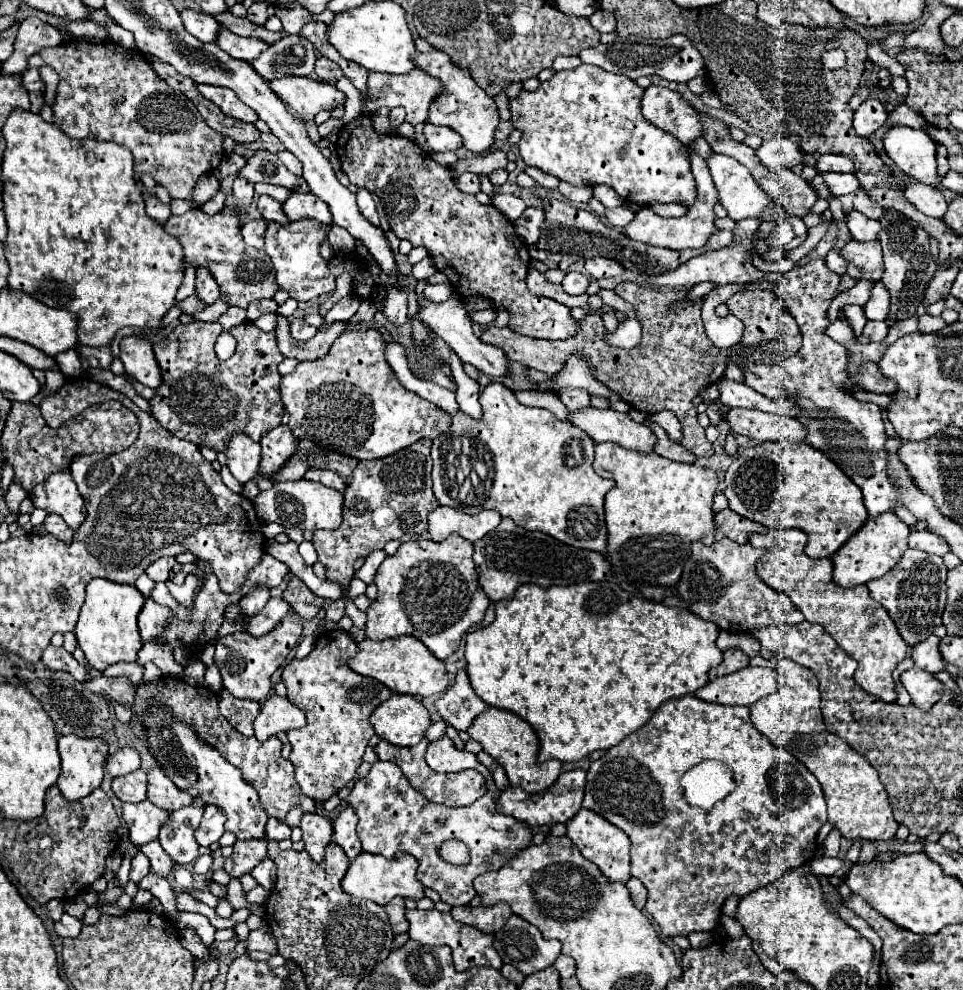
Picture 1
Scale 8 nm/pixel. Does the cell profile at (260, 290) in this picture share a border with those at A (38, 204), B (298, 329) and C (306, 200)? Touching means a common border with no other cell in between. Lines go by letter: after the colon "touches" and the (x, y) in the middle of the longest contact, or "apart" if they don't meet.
A: touches (178, 242)
B: apart
C: apart

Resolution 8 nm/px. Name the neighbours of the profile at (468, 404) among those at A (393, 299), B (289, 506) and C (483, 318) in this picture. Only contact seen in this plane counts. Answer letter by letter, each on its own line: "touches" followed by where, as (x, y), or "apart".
A: apart
B: apart
C: apart

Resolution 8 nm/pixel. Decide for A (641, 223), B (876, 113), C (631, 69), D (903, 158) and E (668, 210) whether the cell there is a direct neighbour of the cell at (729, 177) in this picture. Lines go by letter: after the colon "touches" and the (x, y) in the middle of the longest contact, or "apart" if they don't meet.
A: touches (711, 178)
B: apart
C: apart
D: apart
E: apart

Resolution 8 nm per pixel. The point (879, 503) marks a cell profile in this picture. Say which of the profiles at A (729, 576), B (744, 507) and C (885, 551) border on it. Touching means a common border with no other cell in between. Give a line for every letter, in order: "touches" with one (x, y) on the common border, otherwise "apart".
A: apart
B: touches (844, 472)
C: touches (882, 514)

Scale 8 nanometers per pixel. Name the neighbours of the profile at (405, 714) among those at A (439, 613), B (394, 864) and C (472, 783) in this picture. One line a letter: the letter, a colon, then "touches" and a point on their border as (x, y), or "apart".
A: apart
B: apart
C: touches (402, 746)

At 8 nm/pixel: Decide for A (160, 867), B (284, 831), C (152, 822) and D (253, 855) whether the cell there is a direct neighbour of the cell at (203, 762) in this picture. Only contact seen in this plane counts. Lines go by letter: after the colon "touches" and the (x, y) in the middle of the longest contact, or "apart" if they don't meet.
A: apart
B: touches (265, 827)
C: apart
D: touches (252, 839)

